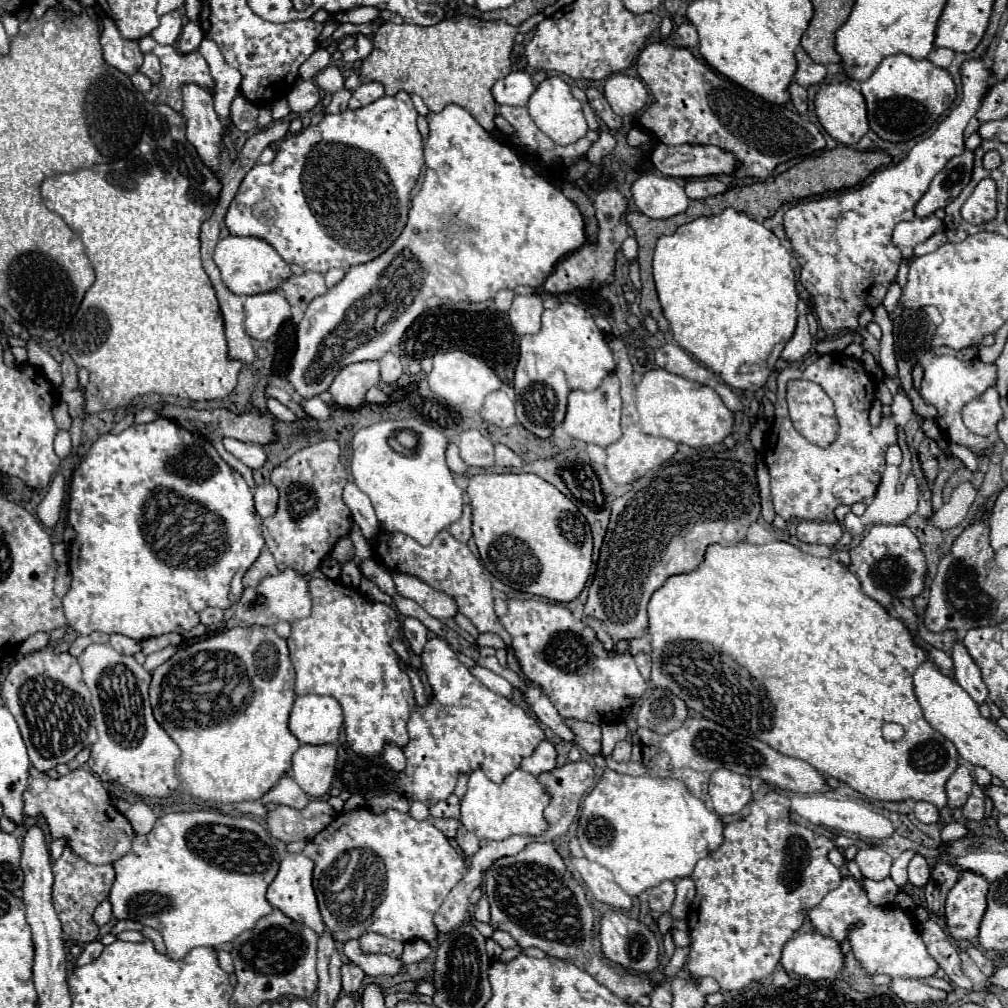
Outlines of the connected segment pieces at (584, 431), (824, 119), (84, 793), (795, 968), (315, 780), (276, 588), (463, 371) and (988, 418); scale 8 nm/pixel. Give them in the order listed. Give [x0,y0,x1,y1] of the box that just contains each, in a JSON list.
[[562,373,622,447],[816,83,868,145],[24,767,136,865],[780,931,844,979],[292,745,336,797],[234,569,312,625],[428,351,502,411],[962,387,1002,437]]

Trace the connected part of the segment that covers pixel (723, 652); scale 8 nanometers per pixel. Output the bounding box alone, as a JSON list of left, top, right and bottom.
[648,541,958,809]

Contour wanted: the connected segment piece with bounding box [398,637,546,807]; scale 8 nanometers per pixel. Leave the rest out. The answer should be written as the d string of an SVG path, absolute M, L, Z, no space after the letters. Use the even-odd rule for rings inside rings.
M428 639L422 651L422 671L426 673L434 695L428 705L416 707L408 719L410 741L402 749L406 755L406 769L398 777L398 785L408 799L422 801L424 805L432 807L434 803L448 799L454 793L460 775L470 775L476 769L484 771L484 775L490 781L502 783L512 771L520 767L522 759L530 757L536 751L536 747L542 741L546 741L544 729L538 725L538 721L530 717L522 707L514 705L510 699L492 693L476 677L472 677L468 669L458 661L456 651L452 651L452 647L444 643L444 639Z

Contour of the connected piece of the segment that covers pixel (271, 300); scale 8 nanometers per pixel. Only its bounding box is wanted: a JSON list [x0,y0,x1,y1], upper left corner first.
[244,289,290,341]

